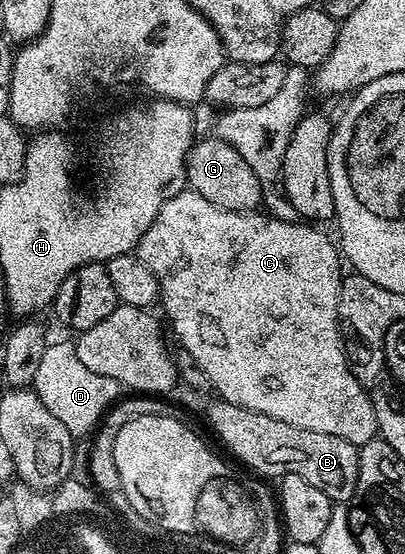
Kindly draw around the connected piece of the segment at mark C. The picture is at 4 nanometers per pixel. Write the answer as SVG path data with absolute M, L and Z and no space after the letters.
M185 189L181 193L177 193L177 197L173 197L169 201L165 201L165 205L161 205L161 213L157 213L157 217L153 221L153 225L149 225L149 229L141 237L139 246L137 248L137 254L141 261L145 261L145 265L149 265L149 269L153 269L153 277L157 277L159 282L159 297L161 300L161 308L167 314L167 319L171 322L171 331L179 338L181 346L187 350L187 355L194 366L200 367L202 372L208 377L210 386L213 388L214 394L220 399L229 401L233 405L238 407L244 407L245 409L253 409L257 413L265 413L265 417L277 417L277 421L285 421L285 425L297 425L297 429L313 429L313 433L329 433L333 437L345 437L345 441L356 445L362 445L368 443L370 439L376 438L379 426L377 425L377 407L376 404L371 404L371 399L367 396L365 388L359 384L357 376L351 372L351 367L347 364L347 358L349 358L348 352L343 346L343 340L339 333L339 318L335 310L337 309L337 297L339 296L339 285L341 282L341 274L339 275L339 263L341 264L341 251L338 246L327 235L322 235L318 231L318 226L308 225L303 221L294 221L290 223L287 219L274 219L271 215L259 215L260 213L252 213L250 211L226 211L221 209L217 205L213 205L213 201L205 201L205 197L201 197L195 191Z

